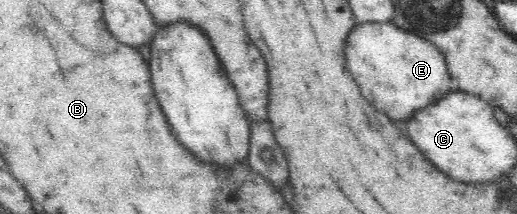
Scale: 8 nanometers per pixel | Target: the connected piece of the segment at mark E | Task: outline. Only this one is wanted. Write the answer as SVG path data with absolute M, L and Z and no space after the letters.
M391 22L356 24L344 44L347 68L361 94L391 120L405 120L450 90L450 73L442 52L432 42Z

